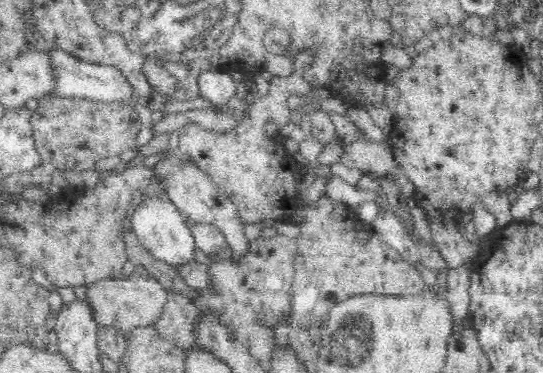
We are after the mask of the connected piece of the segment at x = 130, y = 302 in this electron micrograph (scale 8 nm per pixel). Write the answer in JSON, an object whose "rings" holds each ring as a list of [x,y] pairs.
{"rings":[[[151,271],[148,275],[138,275],[134,272],[127,277],[99,280],[88,285],[86,301],[93,308],[97,325],[113,326],[128,334],[133,328],[157,323],[169,301],[169,293],[163,284],[153,278]]]}

